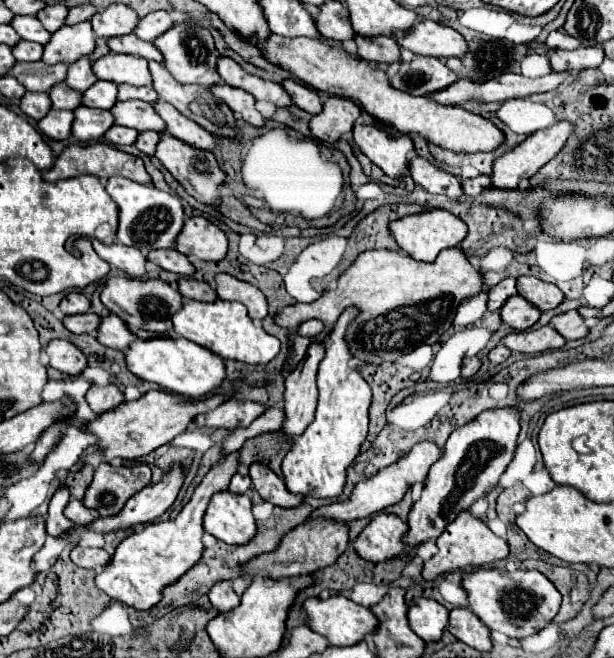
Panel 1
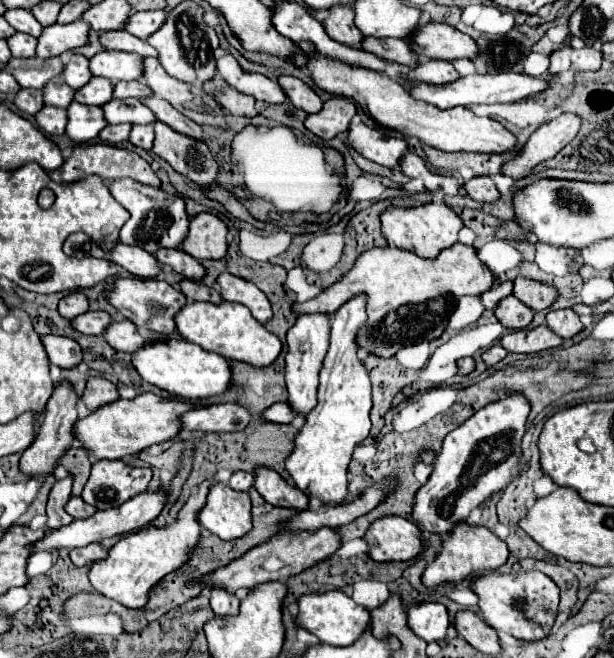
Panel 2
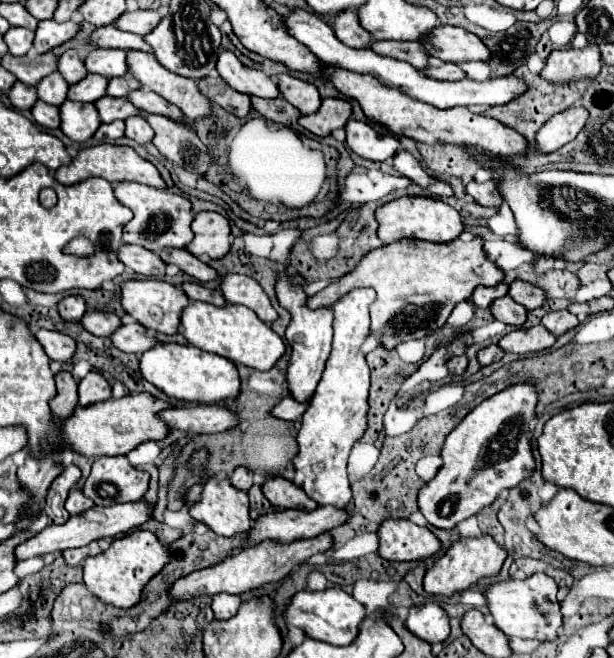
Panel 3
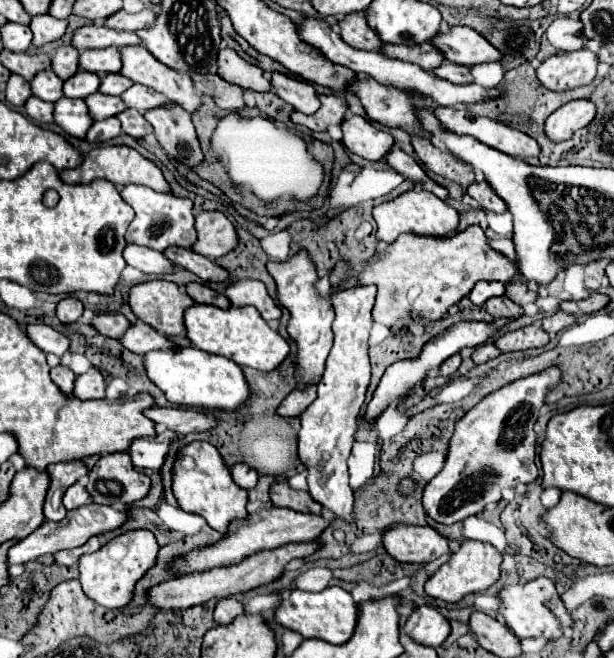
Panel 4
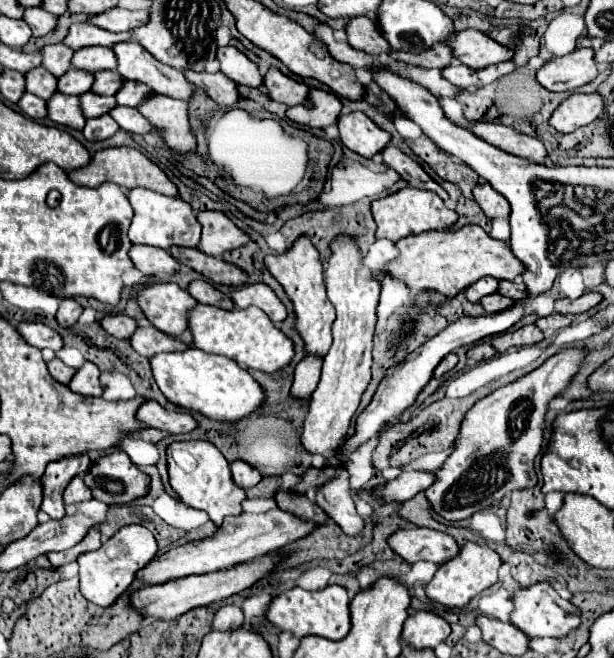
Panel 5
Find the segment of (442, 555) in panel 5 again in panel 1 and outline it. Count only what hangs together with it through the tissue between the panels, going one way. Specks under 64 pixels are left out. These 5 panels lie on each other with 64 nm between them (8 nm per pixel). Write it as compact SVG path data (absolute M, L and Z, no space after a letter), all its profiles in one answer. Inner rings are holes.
M376 514L372 522L358 534L352 542L356 554L370 562L382 562L404 552L402 534L406 532L406 522L394 514Z

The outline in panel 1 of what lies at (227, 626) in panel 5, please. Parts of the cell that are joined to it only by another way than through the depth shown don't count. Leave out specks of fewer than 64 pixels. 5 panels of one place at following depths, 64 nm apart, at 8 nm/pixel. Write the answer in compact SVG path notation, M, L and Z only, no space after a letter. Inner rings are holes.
M216 582L210 592L208 592L208 598L212 602L212 606L218 610L218 612L230 612L238 606L240 602L240 596L234 592L232 588L232 582Z

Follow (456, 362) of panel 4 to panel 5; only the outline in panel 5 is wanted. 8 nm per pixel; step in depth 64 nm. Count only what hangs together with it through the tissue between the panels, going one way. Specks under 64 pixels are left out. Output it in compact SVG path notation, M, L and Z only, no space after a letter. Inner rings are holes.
M452 354L452 356L446 356L446 358L440 362L440 366L436 368L434 376L436 376L436 378L444 376L444 374L446 374L446 372L450 372L450 370L452 370L456 364L458 364L458 356L456 356L456 354Z

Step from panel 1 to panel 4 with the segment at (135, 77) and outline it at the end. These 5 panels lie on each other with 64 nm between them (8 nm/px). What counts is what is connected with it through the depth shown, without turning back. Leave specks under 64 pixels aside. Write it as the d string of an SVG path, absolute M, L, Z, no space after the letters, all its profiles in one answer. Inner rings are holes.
M102 48L102 50L86 50L80 54L80 68L94 74L110 74L120 72L122 58L118 48Z

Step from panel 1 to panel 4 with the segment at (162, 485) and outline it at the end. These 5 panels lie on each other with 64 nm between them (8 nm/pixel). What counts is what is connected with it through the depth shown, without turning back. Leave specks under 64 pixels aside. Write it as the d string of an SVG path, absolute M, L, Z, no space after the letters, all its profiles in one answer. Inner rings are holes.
M88 504L84 508L78 508L76 512L68 512L68 516L62 522L44 522L40 528L36 528L30 536L26 536L24 540L20 540L18 544L14 544L8 552L8 564L26 564L36 560L42 554L56 554L60 550L68 550L68 548L78 548L82 544L86 544L92 536L100 536L106 532L112 532L116 528L120 528L124 522L130 520L130 510L128 506L124 506L122 510L116 506L100 506L100 504Z

